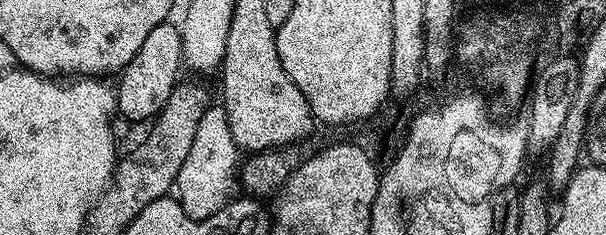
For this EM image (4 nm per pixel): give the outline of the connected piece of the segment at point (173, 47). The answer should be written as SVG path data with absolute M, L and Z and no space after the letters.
M164 22L153 26L149 30L149 35L145 37L145 42L137 54L123 67L121 75L117 80L117 112L120 117L124 116L127 120L147 120L158 116L159 111L169 102L169 94L173 94L176 84L181 79L179 68L184 67L183 63L183 33L178 23Z

